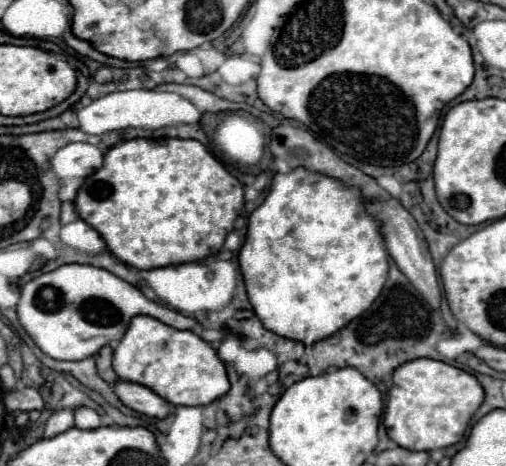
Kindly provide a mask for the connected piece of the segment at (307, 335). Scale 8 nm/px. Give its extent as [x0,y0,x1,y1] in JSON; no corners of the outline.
[239,167,389,345]

